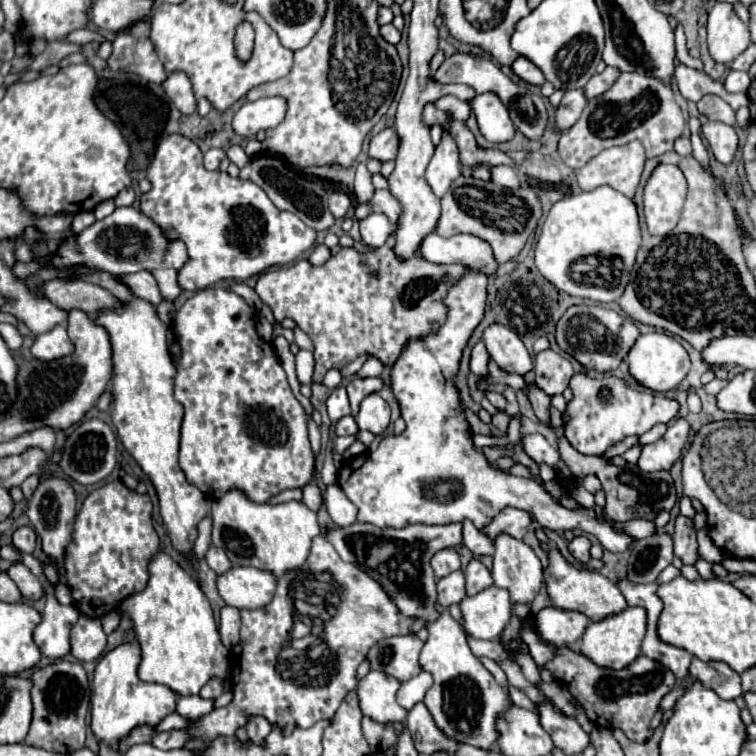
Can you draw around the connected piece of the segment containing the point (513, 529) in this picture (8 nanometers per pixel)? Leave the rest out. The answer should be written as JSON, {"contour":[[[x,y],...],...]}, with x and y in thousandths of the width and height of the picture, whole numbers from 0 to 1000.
{"contour":[[[668,672],[663,675],[644,696],[636,698],[636,704],[649,714],[655,717],[657,709],[663,706],[671,706],[676,712],[684,712],[689,714],[700,698],[702,688],[700,688],[700,680],[694,675],[681,675],[681,672]]]}

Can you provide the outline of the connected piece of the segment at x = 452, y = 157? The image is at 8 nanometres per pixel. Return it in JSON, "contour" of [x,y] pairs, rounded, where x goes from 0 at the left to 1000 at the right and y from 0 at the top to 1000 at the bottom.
{"contour":[[[586,172],[583,188],[575,196],[575,204],[565,220],[565,241],[573,254],[583,262],[597,241],[610,233],[610,214],[607,214],[607,196],[594,172]]]}

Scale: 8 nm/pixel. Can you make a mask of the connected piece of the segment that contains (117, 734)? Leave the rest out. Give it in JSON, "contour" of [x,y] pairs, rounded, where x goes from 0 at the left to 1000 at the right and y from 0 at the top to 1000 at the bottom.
{"contour":[[[165,849],[144,860],[128,878],[123,892],[123,921],[120,921],[120,966],[123,971],[149,987],[157,976],[171,971],[184,958],[208,958],[210,950],[231,940],[235,918],[221,907],[187,902],[181,894],[184,881],[184,852]]]}

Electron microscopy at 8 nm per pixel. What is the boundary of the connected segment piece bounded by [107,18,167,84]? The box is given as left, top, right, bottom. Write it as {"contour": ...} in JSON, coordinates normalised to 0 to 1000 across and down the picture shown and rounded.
{"contour":[[[194,26],[176,29],[165,40],[157,40],[149,53],[149,71],[142,85],[149,95],[179,95],[194,108],[213,111],[221,103],[216,85],[200,58],[200,32]]]}

